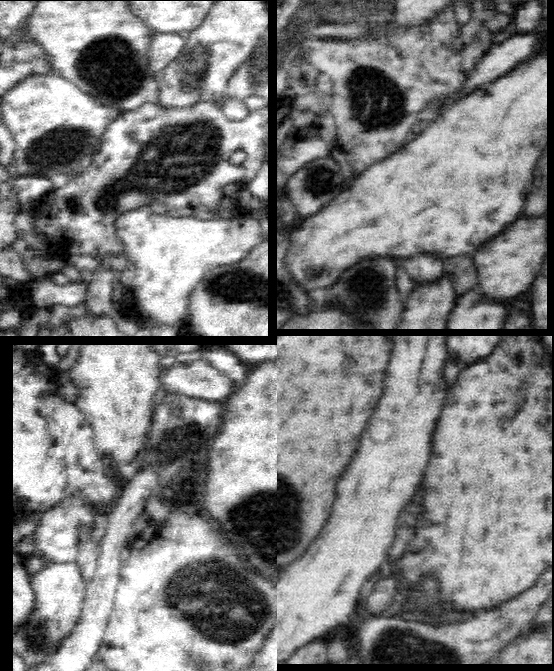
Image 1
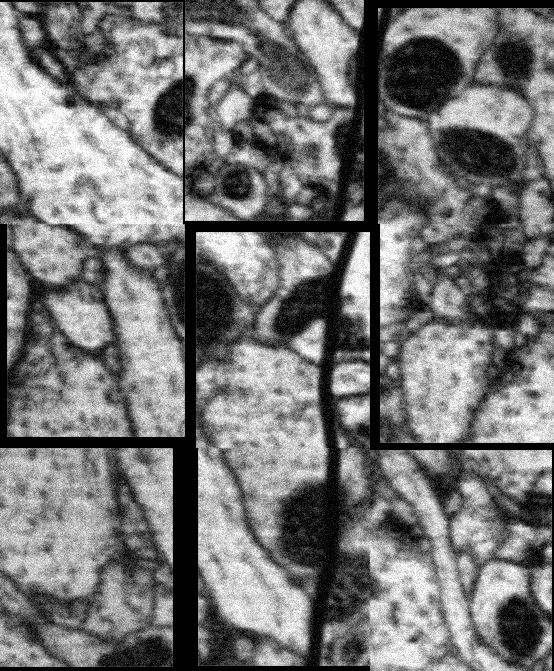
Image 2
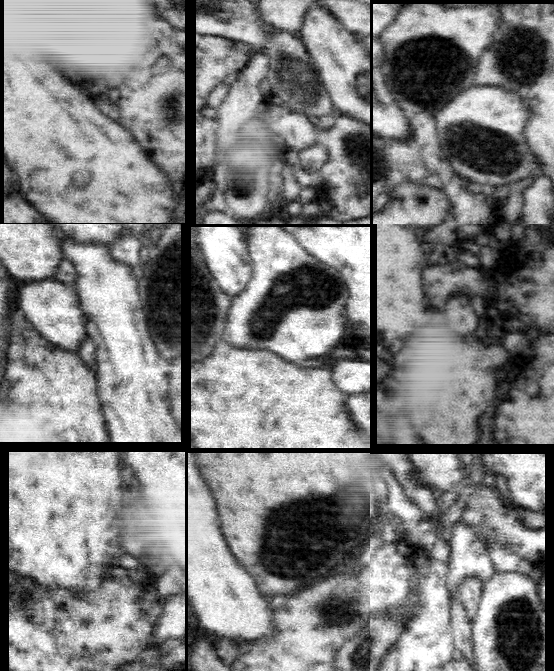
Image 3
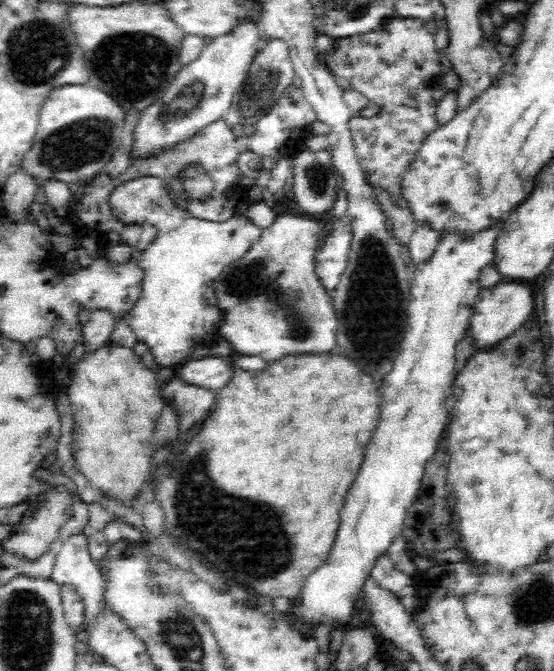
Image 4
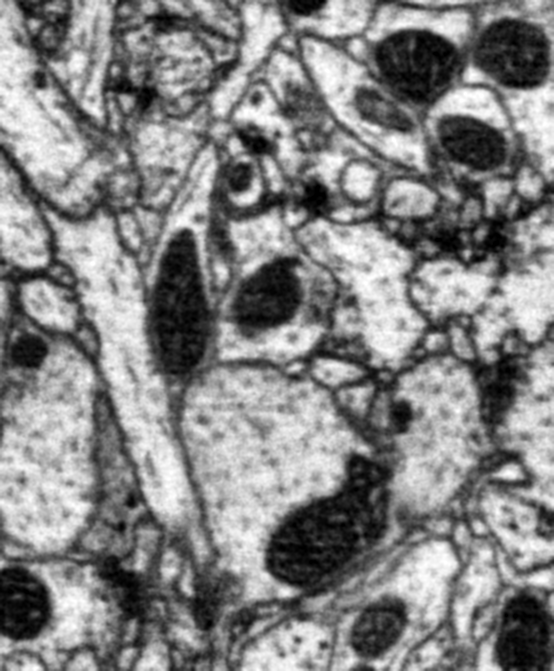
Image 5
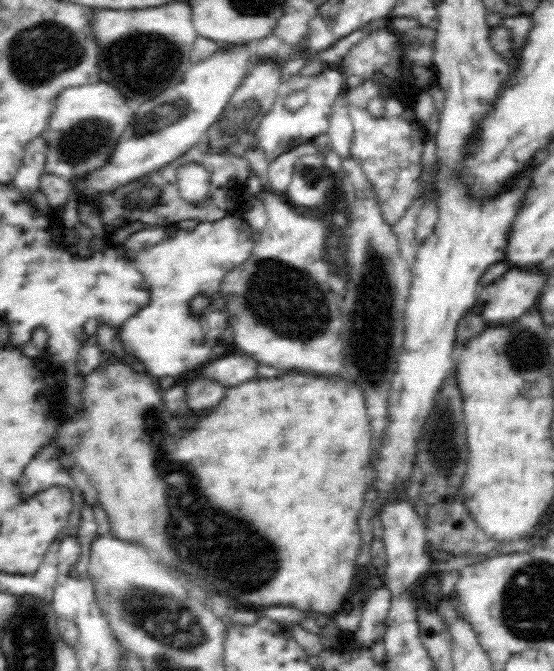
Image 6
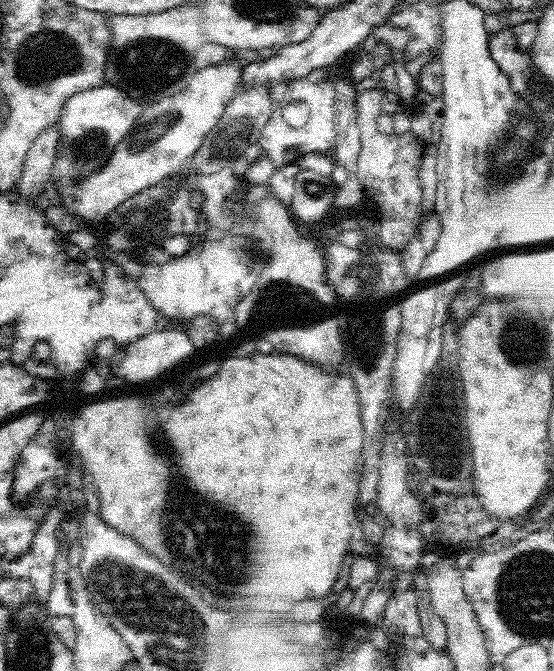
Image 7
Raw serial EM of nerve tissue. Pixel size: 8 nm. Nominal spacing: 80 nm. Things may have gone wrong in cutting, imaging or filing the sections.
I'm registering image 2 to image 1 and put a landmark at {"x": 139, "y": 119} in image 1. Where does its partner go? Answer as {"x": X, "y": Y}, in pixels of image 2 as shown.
{"x": 398, "y": 124}

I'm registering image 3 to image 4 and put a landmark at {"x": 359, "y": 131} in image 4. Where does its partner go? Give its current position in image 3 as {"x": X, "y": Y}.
{"x": 205, "y": 131}

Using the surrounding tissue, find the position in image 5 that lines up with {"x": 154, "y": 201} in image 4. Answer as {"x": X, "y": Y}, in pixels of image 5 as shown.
{"x": 399, "y": 201}

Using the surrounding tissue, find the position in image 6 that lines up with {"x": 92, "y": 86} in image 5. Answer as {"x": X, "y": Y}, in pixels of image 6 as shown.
{"x": 461, "y": 86}

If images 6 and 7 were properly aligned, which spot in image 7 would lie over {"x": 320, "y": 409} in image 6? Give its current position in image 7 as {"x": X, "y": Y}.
{"x": 314, "y": 388}

